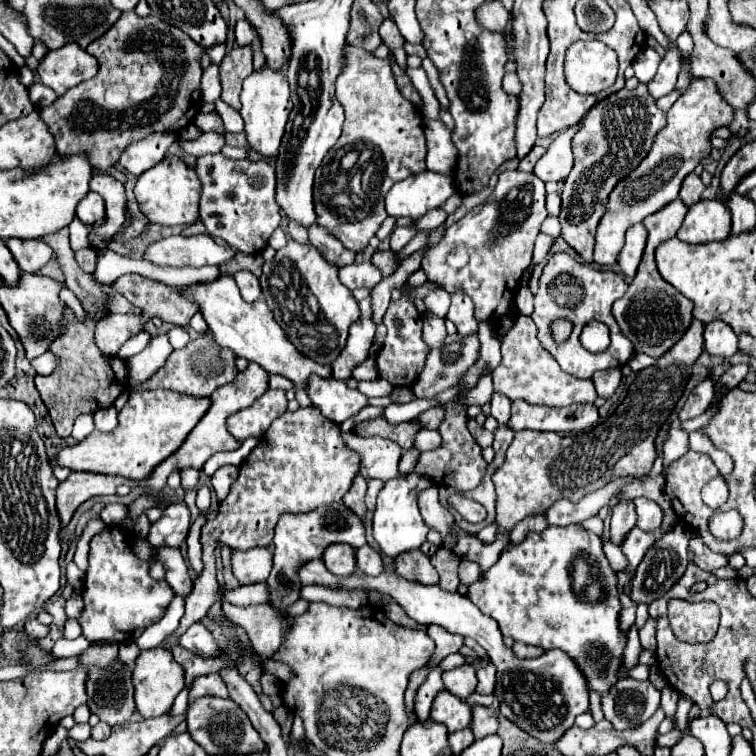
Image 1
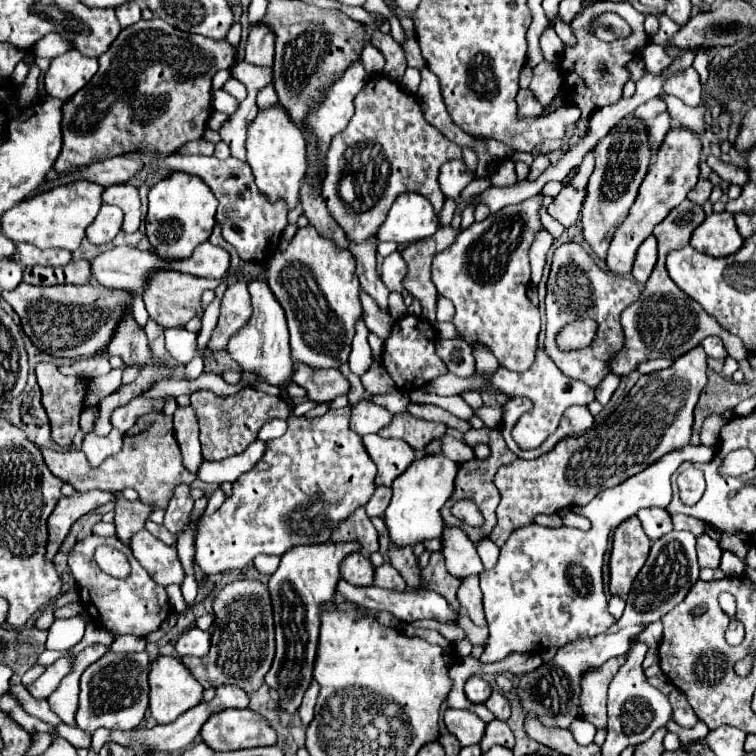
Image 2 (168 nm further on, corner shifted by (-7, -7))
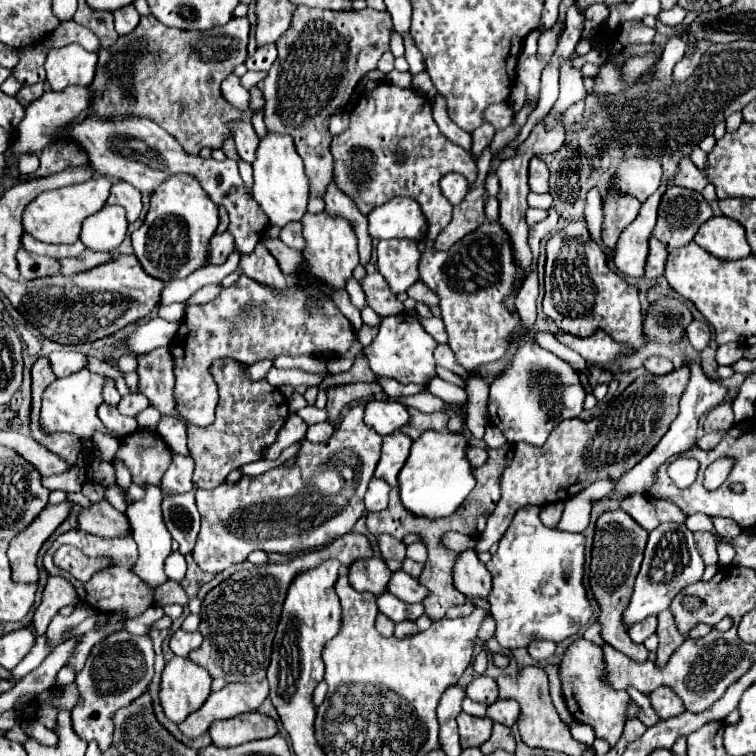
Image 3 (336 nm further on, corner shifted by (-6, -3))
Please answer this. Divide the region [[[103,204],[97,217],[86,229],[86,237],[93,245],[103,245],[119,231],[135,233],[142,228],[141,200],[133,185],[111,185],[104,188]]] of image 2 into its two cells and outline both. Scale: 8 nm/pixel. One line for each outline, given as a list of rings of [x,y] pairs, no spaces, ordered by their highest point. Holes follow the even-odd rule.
[[[111,185],[104,188],[103,204],[115,205],[124,213],[120,231],[135,233],[142,228],[141,200],[137,187],[133,185]]]
[[[102,204],[97,217],[86,229],[86,237],[93,245],[110,242],[119,233],[124,213],[115,205]]]

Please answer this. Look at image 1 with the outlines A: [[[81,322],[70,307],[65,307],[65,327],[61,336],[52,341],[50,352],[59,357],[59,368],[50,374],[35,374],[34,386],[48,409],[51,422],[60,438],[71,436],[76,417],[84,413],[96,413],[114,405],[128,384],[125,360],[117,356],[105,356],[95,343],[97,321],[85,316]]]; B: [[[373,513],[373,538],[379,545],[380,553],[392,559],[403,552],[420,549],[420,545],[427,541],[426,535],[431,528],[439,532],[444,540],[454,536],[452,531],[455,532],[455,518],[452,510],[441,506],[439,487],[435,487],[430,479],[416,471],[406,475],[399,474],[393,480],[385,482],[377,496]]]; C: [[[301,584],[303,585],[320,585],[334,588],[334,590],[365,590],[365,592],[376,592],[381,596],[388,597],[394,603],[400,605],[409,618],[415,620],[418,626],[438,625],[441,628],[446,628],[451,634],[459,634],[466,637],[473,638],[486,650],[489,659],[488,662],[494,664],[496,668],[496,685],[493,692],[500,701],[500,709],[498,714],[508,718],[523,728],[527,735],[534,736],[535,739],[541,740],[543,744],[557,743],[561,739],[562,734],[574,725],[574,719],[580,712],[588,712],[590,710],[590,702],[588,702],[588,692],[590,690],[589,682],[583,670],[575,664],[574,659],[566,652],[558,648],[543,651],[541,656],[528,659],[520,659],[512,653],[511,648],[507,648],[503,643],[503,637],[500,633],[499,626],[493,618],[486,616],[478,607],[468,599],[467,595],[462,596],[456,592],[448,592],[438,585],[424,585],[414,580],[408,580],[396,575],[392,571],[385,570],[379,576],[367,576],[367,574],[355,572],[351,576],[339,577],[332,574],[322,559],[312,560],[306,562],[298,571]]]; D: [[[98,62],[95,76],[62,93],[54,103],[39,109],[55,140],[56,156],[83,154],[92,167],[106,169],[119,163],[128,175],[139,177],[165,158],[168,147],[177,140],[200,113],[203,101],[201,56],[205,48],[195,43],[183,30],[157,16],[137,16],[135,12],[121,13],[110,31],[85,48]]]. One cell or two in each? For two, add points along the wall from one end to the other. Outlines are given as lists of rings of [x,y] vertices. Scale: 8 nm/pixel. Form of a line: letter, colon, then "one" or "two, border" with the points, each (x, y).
A: one
B: two, border (434, 487), (427, 487), (417, 496), (419, 514), (428, 529)
C: one
D: two, border (177, 136), (171, 131), (153, 131), (144, 138), (133, 142), (119, 156), (118, 161)

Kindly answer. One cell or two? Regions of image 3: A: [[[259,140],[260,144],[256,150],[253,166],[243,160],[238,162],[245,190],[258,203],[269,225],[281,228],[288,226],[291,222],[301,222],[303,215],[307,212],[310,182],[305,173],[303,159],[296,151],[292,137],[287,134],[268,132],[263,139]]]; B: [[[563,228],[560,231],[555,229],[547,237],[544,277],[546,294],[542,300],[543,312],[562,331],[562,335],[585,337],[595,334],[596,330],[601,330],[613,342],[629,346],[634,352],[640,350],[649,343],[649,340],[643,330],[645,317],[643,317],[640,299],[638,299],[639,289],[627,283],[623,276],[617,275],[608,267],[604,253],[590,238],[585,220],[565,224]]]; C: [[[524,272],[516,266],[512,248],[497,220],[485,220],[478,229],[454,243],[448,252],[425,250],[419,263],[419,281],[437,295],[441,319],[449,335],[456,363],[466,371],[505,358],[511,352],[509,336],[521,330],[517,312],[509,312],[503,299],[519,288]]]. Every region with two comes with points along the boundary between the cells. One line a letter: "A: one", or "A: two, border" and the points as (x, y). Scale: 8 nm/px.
A: two, border (253, 166), (253, 179), (251, 192)
B: one
C: one

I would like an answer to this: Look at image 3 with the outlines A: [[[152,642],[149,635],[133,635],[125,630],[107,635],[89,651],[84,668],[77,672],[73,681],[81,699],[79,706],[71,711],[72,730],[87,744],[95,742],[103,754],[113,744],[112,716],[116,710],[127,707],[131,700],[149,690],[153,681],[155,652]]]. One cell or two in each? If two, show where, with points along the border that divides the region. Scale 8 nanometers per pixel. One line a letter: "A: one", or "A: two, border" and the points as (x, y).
A: one

